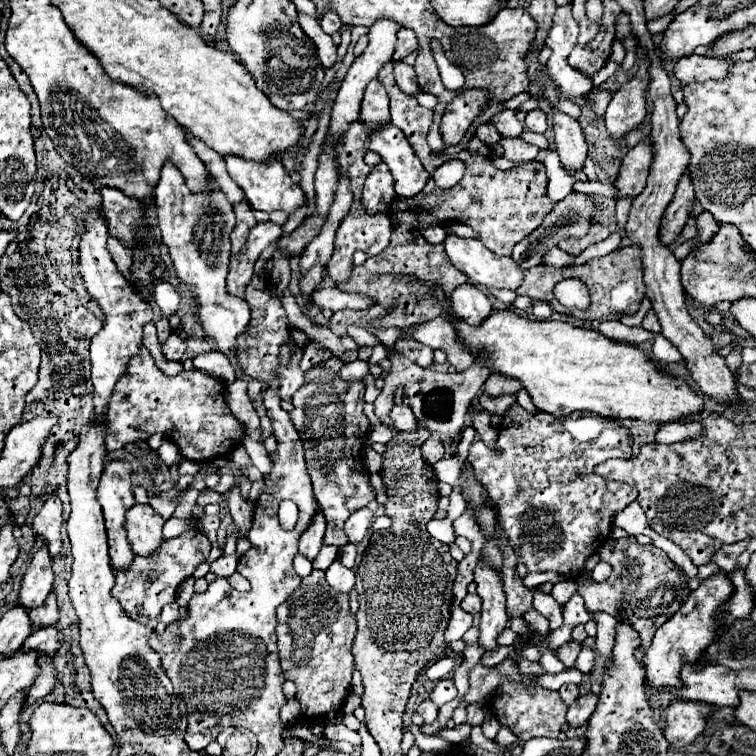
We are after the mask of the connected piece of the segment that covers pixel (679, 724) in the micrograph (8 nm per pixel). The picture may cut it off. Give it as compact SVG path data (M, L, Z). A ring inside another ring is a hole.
M675 700L669 708L661 712L665 738L677 748L695 742L695 738L705 728L705 716L709 712L711 712L709 704Z

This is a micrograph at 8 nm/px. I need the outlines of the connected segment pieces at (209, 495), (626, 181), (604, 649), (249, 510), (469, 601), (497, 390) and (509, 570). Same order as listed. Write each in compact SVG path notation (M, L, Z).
M205 488L197 498L197 504L200 506L207 506L207 504L221 504L221 494L211 490L211 488Z
M645 136L625 154L625 158L621 160L619 178L615 182L615 186L619 188L619 196L637 196L643 192L649 176L651 156L651 136Z
M601 612L593 620L597 622L597 652L601 656L605 656L607 660L611 660L615 634L617 634L617 618L615 616L607 616L605 612Z
M235 486L229 496L227 496L227 504L229 504L229 514L233 516L233 524L235 524L235 530L245 536L251 528L251 522L253 522L253 506L247 504L247 500L241 498L239 494L239 486Z
M467 594L461 602L461 608L467 610L469 614L479 614L481 612L481 600L479 600L479 594Z
M491 374L487 378L487 384L483 386L483 392L497 398L497 396L503 396L503 394L517 394L523 386L517 382L517 380L509 380L501 374Z
M499 542L505 552L505 564L503 564L503 590L507 594L507 610L523 616L531 608L535 588L527 588L523 582L519 582L519 576L515 572L515 552L507 542Z

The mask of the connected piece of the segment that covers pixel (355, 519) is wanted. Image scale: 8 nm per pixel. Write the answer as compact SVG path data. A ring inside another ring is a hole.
M361 508L349 516L349 520L345 522L345 534L347 534L351 544L357 544L363 540L373 518L375 518L375 514L369 508Z

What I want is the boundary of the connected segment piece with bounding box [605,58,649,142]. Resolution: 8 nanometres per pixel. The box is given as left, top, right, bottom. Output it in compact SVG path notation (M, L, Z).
M643 58L639 70L631 82L621 86L605 112L605 126L613 140L625 138L635 126L639 126L645 118L645 88L649 84L647 76L647 60Z

